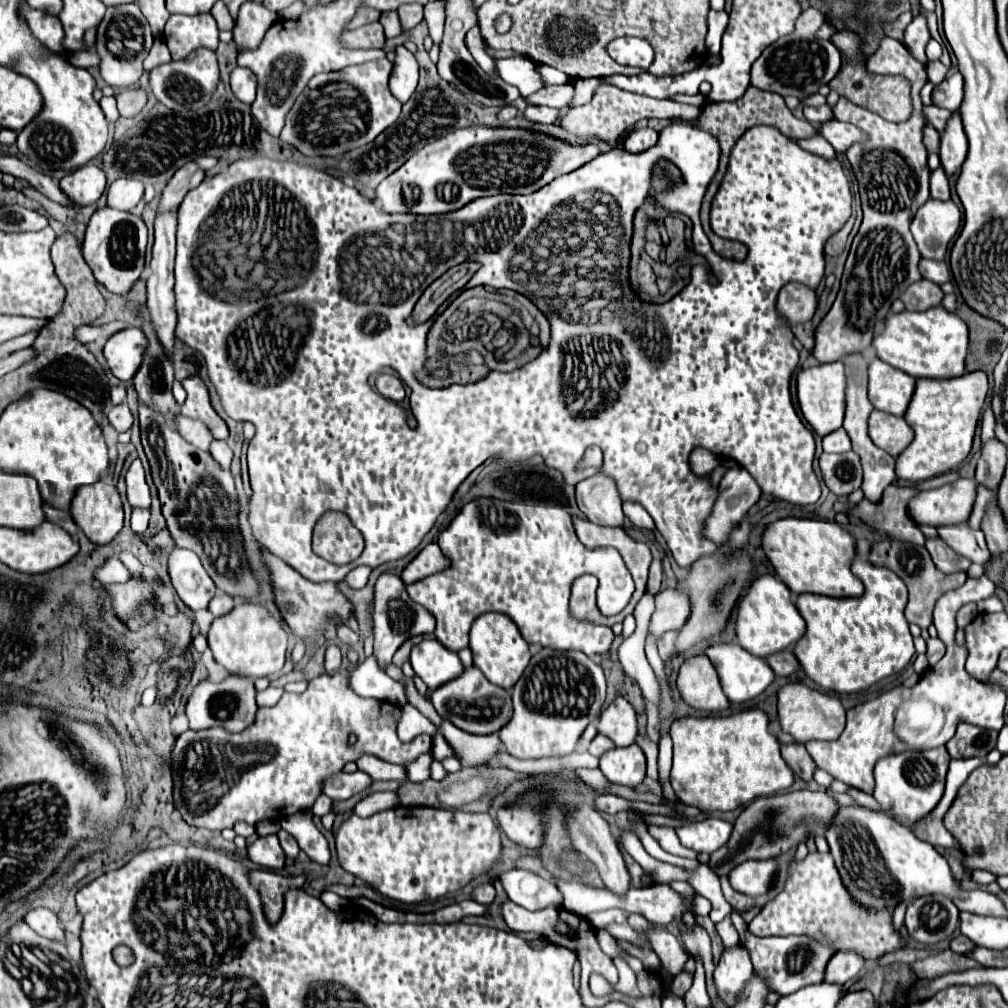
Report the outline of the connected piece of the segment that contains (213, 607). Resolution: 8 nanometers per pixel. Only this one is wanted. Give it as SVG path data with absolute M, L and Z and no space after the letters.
M217 593L211 603L209 603L209 611L215 615L215 617L221 617L225 613L229 613L233 609L233 599L225 593Z

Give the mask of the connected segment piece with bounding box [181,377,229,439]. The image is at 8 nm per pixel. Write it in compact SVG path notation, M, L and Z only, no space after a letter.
M189 377L181 383L187 391L187 401L181 405L181 413L185 417L203 421L207 425L207 429L211 431L213 439L227 439L229 429L227 429L225 421L213 411L211 403L209 403L209 393L207 393L205 383L199 377Z

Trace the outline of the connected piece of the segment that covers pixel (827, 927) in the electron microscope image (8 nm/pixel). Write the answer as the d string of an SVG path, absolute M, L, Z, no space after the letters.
M809 853L803 861L793 859L785 887L775 899L767 901L761 913L747 925L757 937L769 935L807 935L819 943L829 943L837 951L857 951L865 961L905 947L905 939L895 931L891 911L865 911L861 903L849 897L841 875L829 853Z

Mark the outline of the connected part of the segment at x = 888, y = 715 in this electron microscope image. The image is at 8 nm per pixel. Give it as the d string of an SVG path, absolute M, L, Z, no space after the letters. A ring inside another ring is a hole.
M983 575L979 579L967 579L963 587L941 595L941 599L933 609L933 619L935 619L933 625L937 627L939 639L947 645L945 657L935 667L929 667L913 689L895 687L887 693L881 693L877 699L859 703L853 709L849 709L847 725L845 731L839 735L839 739L805 743L815 765L827 771L829 775L833 775L833 779L839 779L849 787L855 787L863 793L873 793L873 767L881 757L946 745L947 741L955 735L955 729L961 721L999 731L1003 727L1005 691L997 687L987 687L985 683L973 679L965 671L965 657L967 657L965 647L957 647L953 641L957 631L955 613L959 611L959 607L969 601L987 599L993 593L995 593L995 583ZM913 697L927 697L927 699L913 699Z

